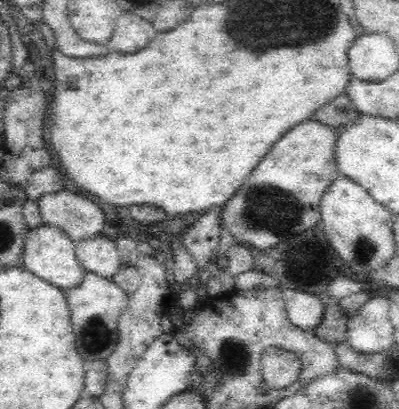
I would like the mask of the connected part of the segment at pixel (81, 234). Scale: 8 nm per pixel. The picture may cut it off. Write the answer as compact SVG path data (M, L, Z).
M64 189L46 193L36 200L42 225L56 227L73 245L100 235L104 215L91 200Z

